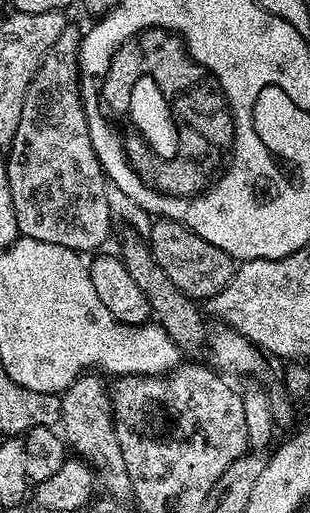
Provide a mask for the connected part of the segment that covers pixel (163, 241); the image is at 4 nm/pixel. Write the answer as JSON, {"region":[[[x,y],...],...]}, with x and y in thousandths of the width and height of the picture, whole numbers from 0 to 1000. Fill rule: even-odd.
{"region":[[[510,425],[500,435],[484,448],[484,464],[477,462],[484,489],[503,515],[516,515],[529,530],[542,530],[542,546],[555,546],[555,554],[568,554],[581,569],[629,585],[674,585],[748,546],[761,511],[735,491],[697,483],[697,476],[671,476],[658,460],[632,460],[632,452],[568,429]]]}

